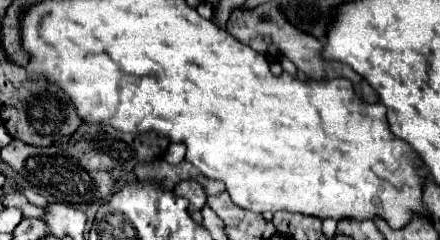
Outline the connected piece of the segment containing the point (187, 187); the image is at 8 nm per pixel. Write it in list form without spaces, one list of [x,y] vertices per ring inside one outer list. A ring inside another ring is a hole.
[[[186,180],[186,182],[180,182],[176,188],[174,188],[176,196],[182,196],[190,202],[190,212],[194,210],[200,210],[204,204],[206,204],[206,194],[202,190],[202,186],[196,182],[196,180]]]

